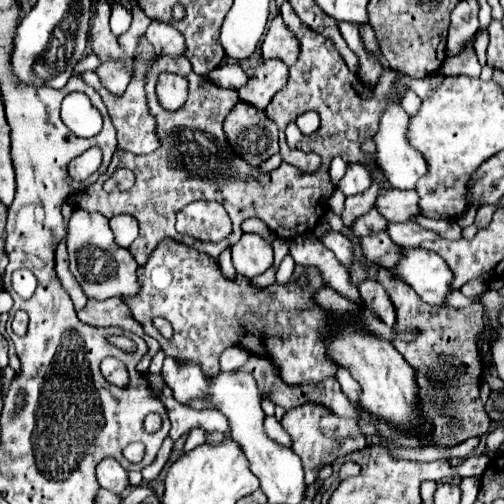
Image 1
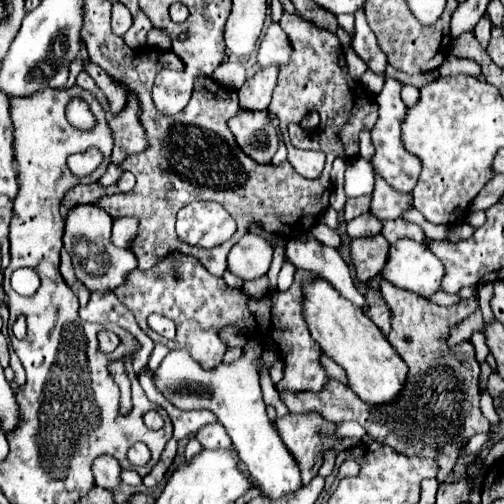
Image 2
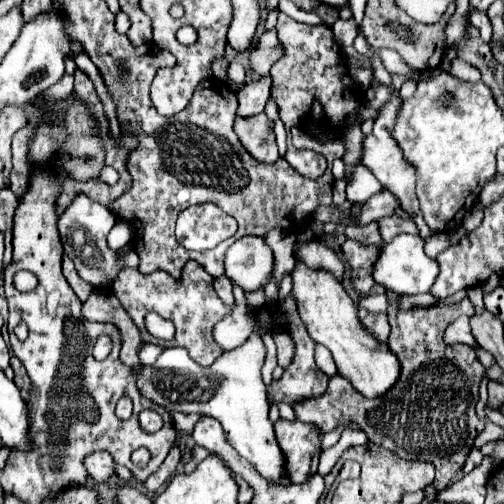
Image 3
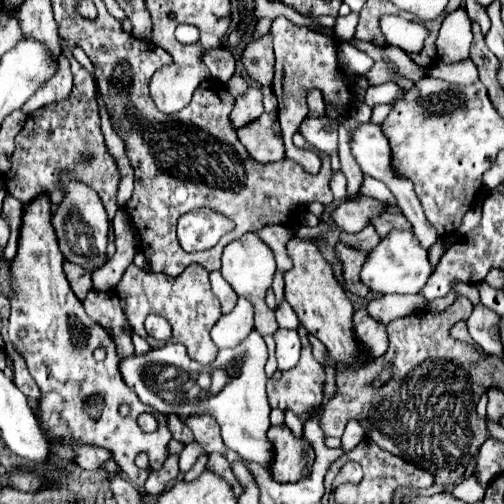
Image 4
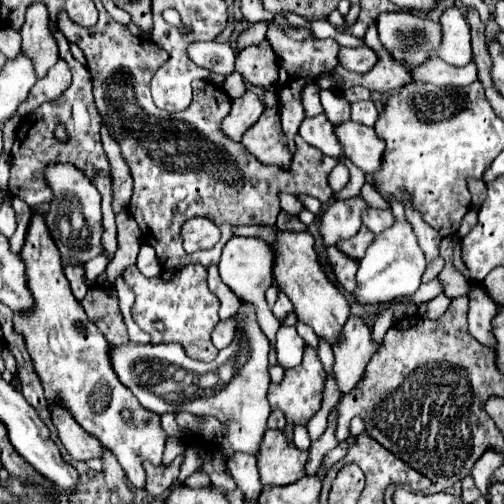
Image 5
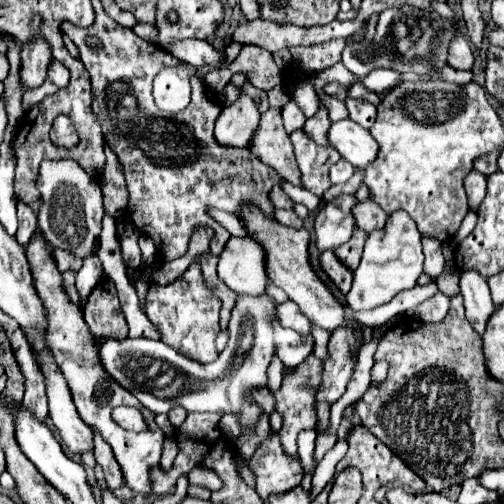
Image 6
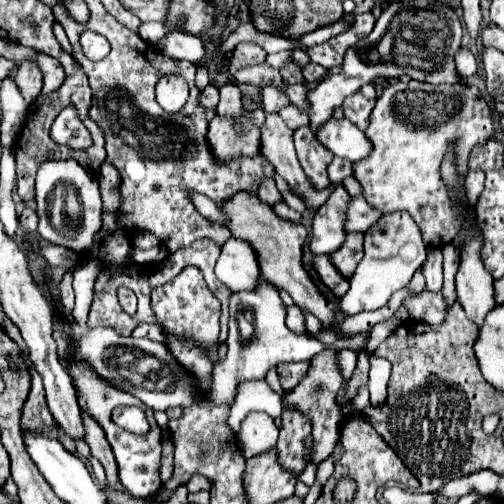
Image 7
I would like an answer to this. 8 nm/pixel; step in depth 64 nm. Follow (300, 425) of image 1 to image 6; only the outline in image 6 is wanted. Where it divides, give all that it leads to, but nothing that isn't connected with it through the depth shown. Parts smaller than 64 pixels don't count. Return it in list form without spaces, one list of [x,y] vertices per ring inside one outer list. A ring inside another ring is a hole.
[[[278,434],[268,438],[256,454],[248,460],[248,468],[254,474],[254,490],[256,494],[266,500],[272,494],[284,494],[296,488],[302,480],[302,466],[298,460],[288,460],[284,450],[280,448]]]

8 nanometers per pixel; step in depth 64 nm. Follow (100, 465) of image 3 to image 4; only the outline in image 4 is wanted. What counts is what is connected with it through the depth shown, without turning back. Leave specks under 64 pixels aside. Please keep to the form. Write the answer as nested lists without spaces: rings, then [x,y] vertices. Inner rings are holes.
[[[74,444],[72,452],[74,452],[74,462],[84,470],[98,470],[98,466],[110,456],[106,448],[90,446],[90,444]]]

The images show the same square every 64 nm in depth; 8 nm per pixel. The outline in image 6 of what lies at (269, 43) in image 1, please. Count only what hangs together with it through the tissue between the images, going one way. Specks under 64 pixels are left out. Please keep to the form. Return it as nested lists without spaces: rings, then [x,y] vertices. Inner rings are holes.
[[[244,44],[238,58],[230,64],[232,72],[248,72],[252,76],[252,86],[260,90],[270,90],[282,82],[280,68],[276,66],[272,54],[260,46]]]

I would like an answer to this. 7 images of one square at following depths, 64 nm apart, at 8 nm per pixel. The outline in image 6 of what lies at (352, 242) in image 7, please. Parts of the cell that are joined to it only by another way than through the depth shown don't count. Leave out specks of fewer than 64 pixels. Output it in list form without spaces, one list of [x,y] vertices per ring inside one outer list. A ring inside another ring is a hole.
[[[354,230],[352,240],[348,240],[346,244],[342,244],[338,250],[334,250],[336,258],[350,270],[354,270],[360,264],[360,256],[362,256],[362,248],[364,248],[364,240],[366,240],[366,232]]]

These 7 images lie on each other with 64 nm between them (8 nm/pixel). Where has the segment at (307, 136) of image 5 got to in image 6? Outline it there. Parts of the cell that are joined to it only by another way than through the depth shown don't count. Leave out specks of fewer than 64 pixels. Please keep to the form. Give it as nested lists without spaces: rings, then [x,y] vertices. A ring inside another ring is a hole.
[[[320,100],[318,112],[316,112],[312,118],[308,118],[304,130],[306,130],[306,134],[308,134],[312,140],[316,140],[316,144],[320,144],[320,146],[330,146],[328,140],[326,140],[326,136],[324,136],[324,132],[328,132],[328,124],[330,124],[328,110],[326,110],[324,102]]]

